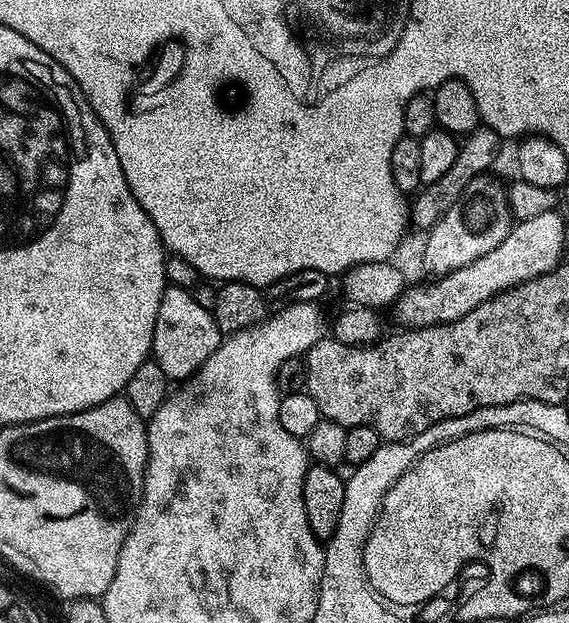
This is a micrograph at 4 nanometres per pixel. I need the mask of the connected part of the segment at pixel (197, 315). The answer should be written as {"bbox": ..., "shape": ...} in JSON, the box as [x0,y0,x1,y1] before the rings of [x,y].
{"bbox":[151,286,222,380],"shape":[[[165,286],[162,301],[158,301],[158,317],[154,321],[151,358],[162,365],[169,380],[188,379],[203,368],[204,362],[220,348],[222,332],[216,318],[198,305],[193,292],[186,287]]]}

